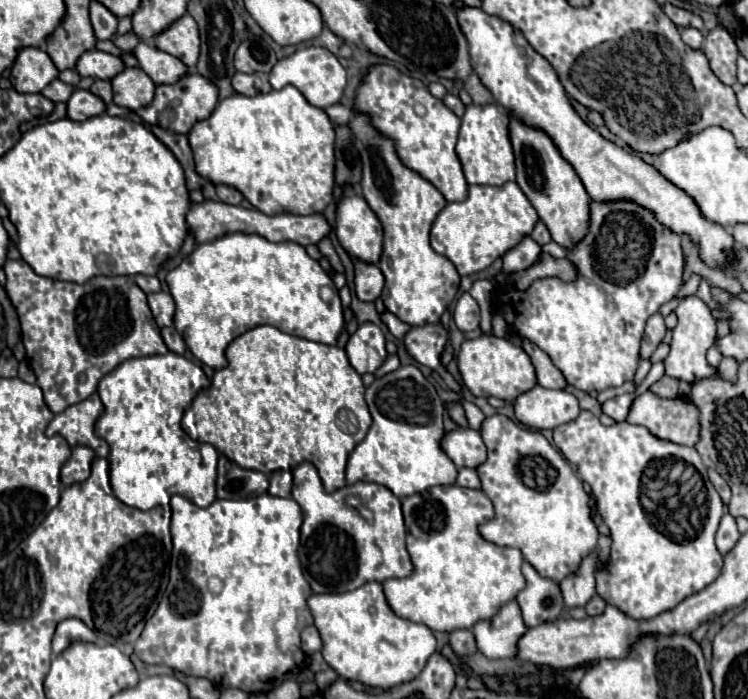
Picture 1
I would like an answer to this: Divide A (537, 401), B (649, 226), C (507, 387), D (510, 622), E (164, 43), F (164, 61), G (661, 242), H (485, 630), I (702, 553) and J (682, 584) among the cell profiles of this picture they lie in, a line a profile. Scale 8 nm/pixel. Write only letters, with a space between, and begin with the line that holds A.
A
B G
C
D H
E
F
I J

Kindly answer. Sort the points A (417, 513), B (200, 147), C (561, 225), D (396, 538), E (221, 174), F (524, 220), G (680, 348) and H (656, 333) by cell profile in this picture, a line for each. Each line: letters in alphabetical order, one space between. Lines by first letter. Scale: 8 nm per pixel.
A
B E
C
D
F
G
H

